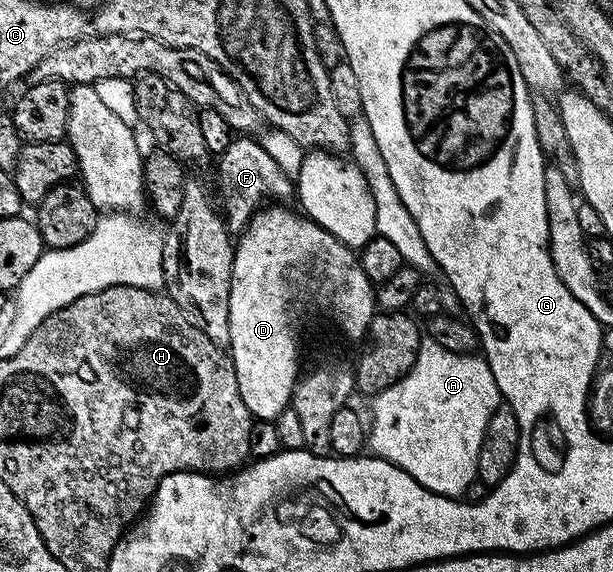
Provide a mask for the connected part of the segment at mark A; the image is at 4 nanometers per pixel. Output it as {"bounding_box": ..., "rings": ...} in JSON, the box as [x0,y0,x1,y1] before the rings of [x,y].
{"bounding_box":[367,338,503,498],"rings":[[[428,338],[422,339],[421,349],[419,350],[419,358],[415,358],[415,366],[405,377],[399,382],[395,382],[395,386],[391,386],[387,390],[383,390],[379,395],[372,397],[373,404],[373,420],[367,424],[367,444],[371,449],[372,455],[382,456],[387,462],[391,462],[395,466],[399,466],[403,470],[407,470],[407,474],[411,474],[411,478],[415,478],[415,482],[419,482],[427,490],[431,490],[440,496],[452,496],[461,498],[469,491],[469,487],[477,480],[477,459],[479,458],[479,446],[483,446],[483,434],[487,430],[487,422],[491,422],[491,414],[495,414],[497,405],[502,403],[503,397],[499,386],[495,382],[495,374],[491,374],[491,366],[484,358],[477,354],[466,354],[460,356],[454,352],[443,350],[443,346],[439,346],[439,342]]]}

